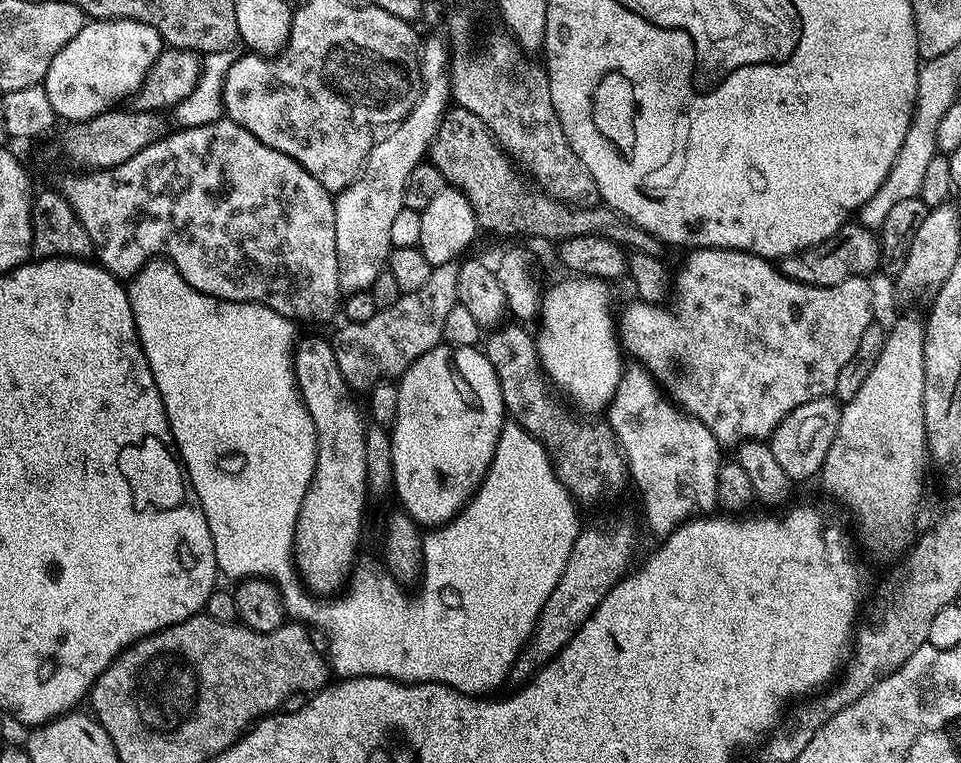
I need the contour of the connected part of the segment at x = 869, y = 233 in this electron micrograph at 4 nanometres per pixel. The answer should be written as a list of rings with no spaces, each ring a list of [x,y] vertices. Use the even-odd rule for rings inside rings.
[[[849,222],[841,226],[833,236],[814,245],[813,248],[783,257],[778,267],[780,273],[791,280],[814,286],[834,286],[855,276],[871,277],[871,272],[875,273],[879,269],[881,255],[877,233],[873,229],[865,228],[859,222]]]

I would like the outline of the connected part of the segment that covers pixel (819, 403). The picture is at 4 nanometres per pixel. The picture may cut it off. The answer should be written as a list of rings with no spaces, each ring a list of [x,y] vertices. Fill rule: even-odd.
[[[823,396],[817,400],[798,406],[771,434],[770,443],[774,450],[774,459],[786,470],[793,482],[808,480],[819,473],[824,464],[826,454],[834,442],[834,434],[838,430],[841,405],[835,399]]]

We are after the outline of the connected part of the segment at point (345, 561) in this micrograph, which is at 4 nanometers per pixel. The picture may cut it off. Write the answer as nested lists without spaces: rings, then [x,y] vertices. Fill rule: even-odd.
[[[301,339],[294,349],[294,371],[300,397],[316,423],[316,469],[298,510],[296,537],[292,540],[294,567],[309,592],[328,598],[339,593],[354,572],[352,563],[360,544],[364,500],[369,499],[364,441],[366,424],[360,421],[360,412],[352,405],[353,393],[338,370],[336,355],[327,339]]]

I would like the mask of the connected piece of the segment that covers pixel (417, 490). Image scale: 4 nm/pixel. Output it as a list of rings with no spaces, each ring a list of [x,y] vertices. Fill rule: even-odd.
[[[439,343],[435,348],[430,349],[422,358],[404,371],[403,376],[398,380],[398,414],[395,424],[391,425],[390,435],[394,446],[394,496],[401,500],[403,511],[407,512],[417,524],[421,526],[443,526],[452,520],[464,509],[464,505],[472,499],[480,483],[484,480],[484,475],[488,472],[490,462],[494,458],[494,450],[498,446],[500,431],[504,429],[506,423],[506,413],[502,402],[502,390],[498,378],[494,374],[494,366],[490,366],[488,357],[484,355],[479,347],[474,348],[454,348],[451,344]]]

